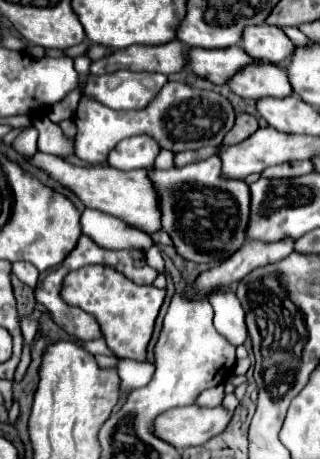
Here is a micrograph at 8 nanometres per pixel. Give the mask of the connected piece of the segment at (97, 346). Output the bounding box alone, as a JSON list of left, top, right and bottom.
[82,338,112,356]

